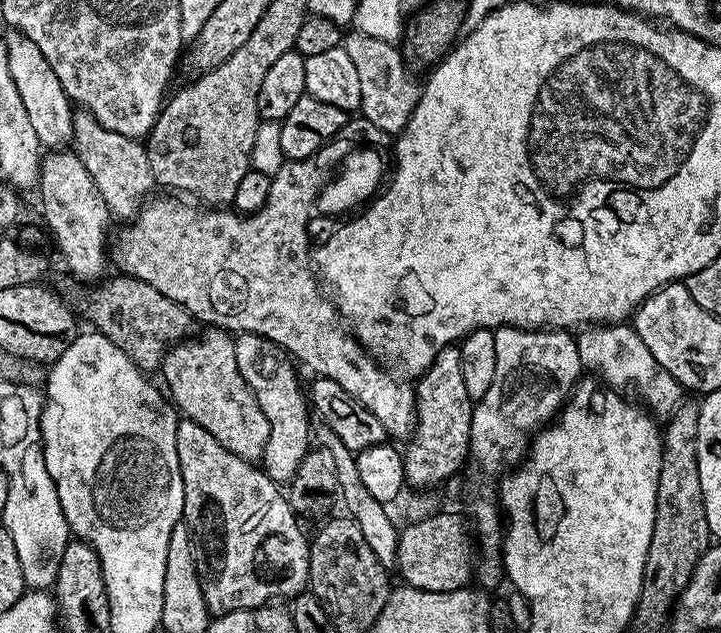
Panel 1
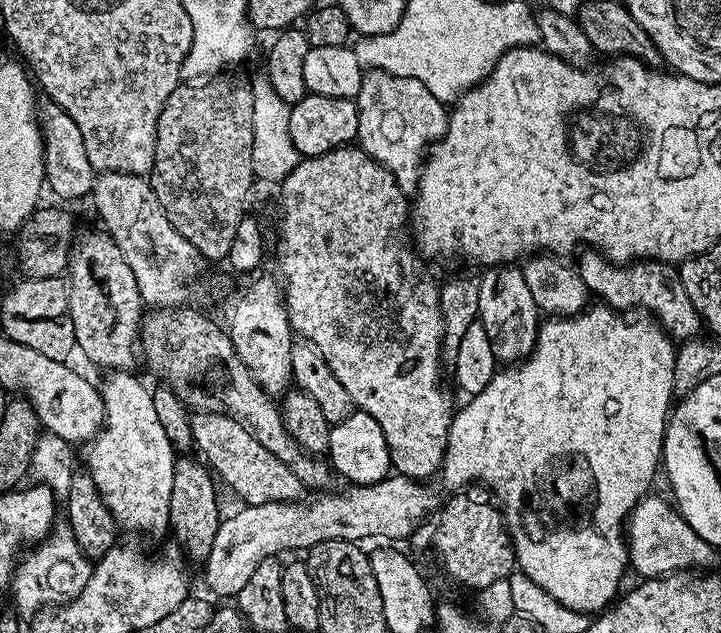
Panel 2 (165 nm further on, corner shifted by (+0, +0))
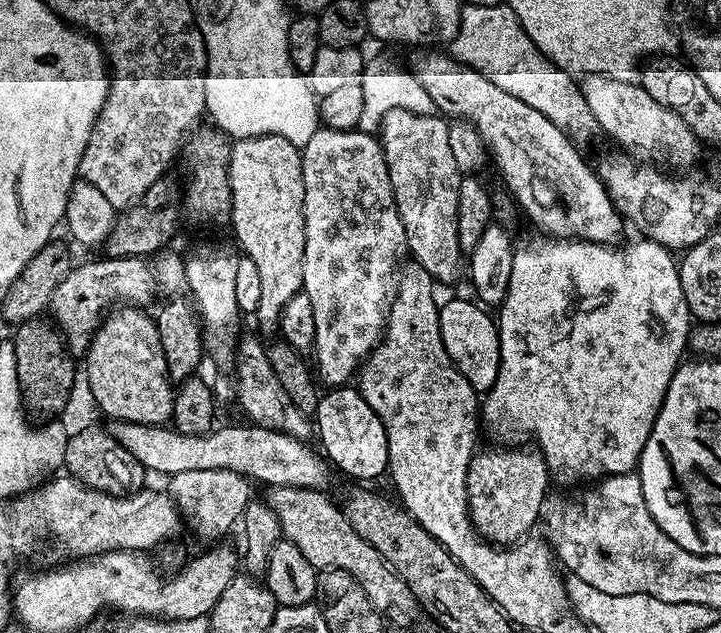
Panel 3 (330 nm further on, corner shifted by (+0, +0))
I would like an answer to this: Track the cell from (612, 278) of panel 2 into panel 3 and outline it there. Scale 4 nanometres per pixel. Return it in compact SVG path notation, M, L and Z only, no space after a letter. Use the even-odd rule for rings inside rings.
M424 50L420 57L410 67L411 75L419 83L426 94L433 100L434 106L445 117L467 120L476 128L482 138L487 155L492 156L500 176L504 179L503 187L509 197L522 211L528 215L528 220L536 228L541 228L543 235L557 240L585 240L591 244L606 244L616 246L621 243L620 231L626 227L626 221L620 215L616 203L610 198L608 187L600 179L597 169L591 168L584 161L568 133L554 126L546 114L538 114L534 106L526 106L526 102L514 98L514 94L506 94L506 90L494 86L490 78L486 78L478 70L458 64L451 55L439 56L436 50Z

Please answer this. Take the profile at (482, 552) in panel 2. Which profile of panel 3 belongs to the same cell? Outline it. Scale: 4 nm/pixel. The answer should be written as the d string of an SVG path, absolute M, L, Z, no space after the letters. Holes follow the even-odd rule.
M492 446L489 452L477 451L468 463L466 474L466 498L468 499L468 513L472 519L472 525L476 533L483 536L490 544L497 546L511 546L519 544L521 540L529 535L528 532L536 524L536 519L541 519L549 499L548 484L550 477L544 456L538 450L523 452L520 446Z

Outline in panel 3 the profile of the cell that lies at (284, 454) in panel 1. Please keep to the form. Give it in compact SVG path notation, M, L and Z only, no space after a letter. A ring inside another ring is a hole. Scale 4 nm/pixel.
M255 136L232 145L228 177L232 191L230 228L236 231L239 251L258 266L262 298L254 320L264 332L277 331L282 306L304 287L302 258L306 250L304 225L304 179L301 149L281 136Z

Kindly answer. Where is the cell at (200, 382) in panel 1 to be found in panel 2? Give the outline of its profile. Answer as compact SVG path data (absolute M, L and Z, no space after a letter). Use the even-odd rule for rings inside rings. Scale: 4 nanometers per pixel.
M197 412L191 421L192 443L197 449L200 447L199 455L223 483L225 480L244 499L245 505L301 499L302 485L290 466L278 462L242 421L221 412Z

